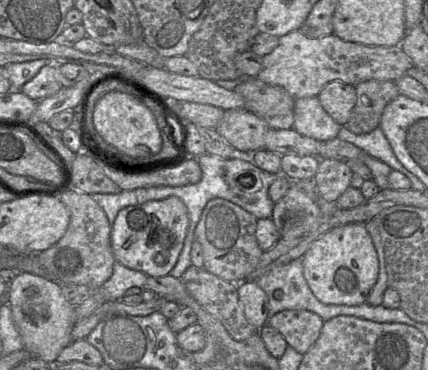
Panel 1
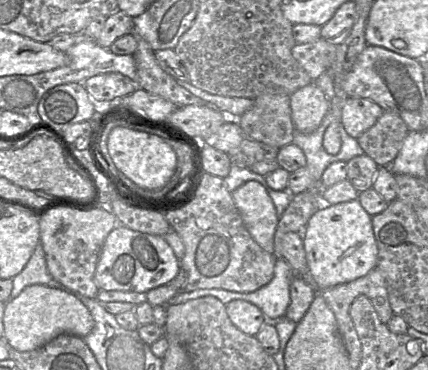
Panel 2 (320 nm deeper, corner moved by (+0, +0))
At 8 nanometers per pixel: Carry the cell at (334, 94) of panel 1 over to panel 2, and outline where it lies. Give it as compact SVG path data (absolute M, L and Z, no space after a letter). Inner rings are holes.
M348 97L342 108L340 123L351 137L357 139L377 122L383 112L370 99Z

